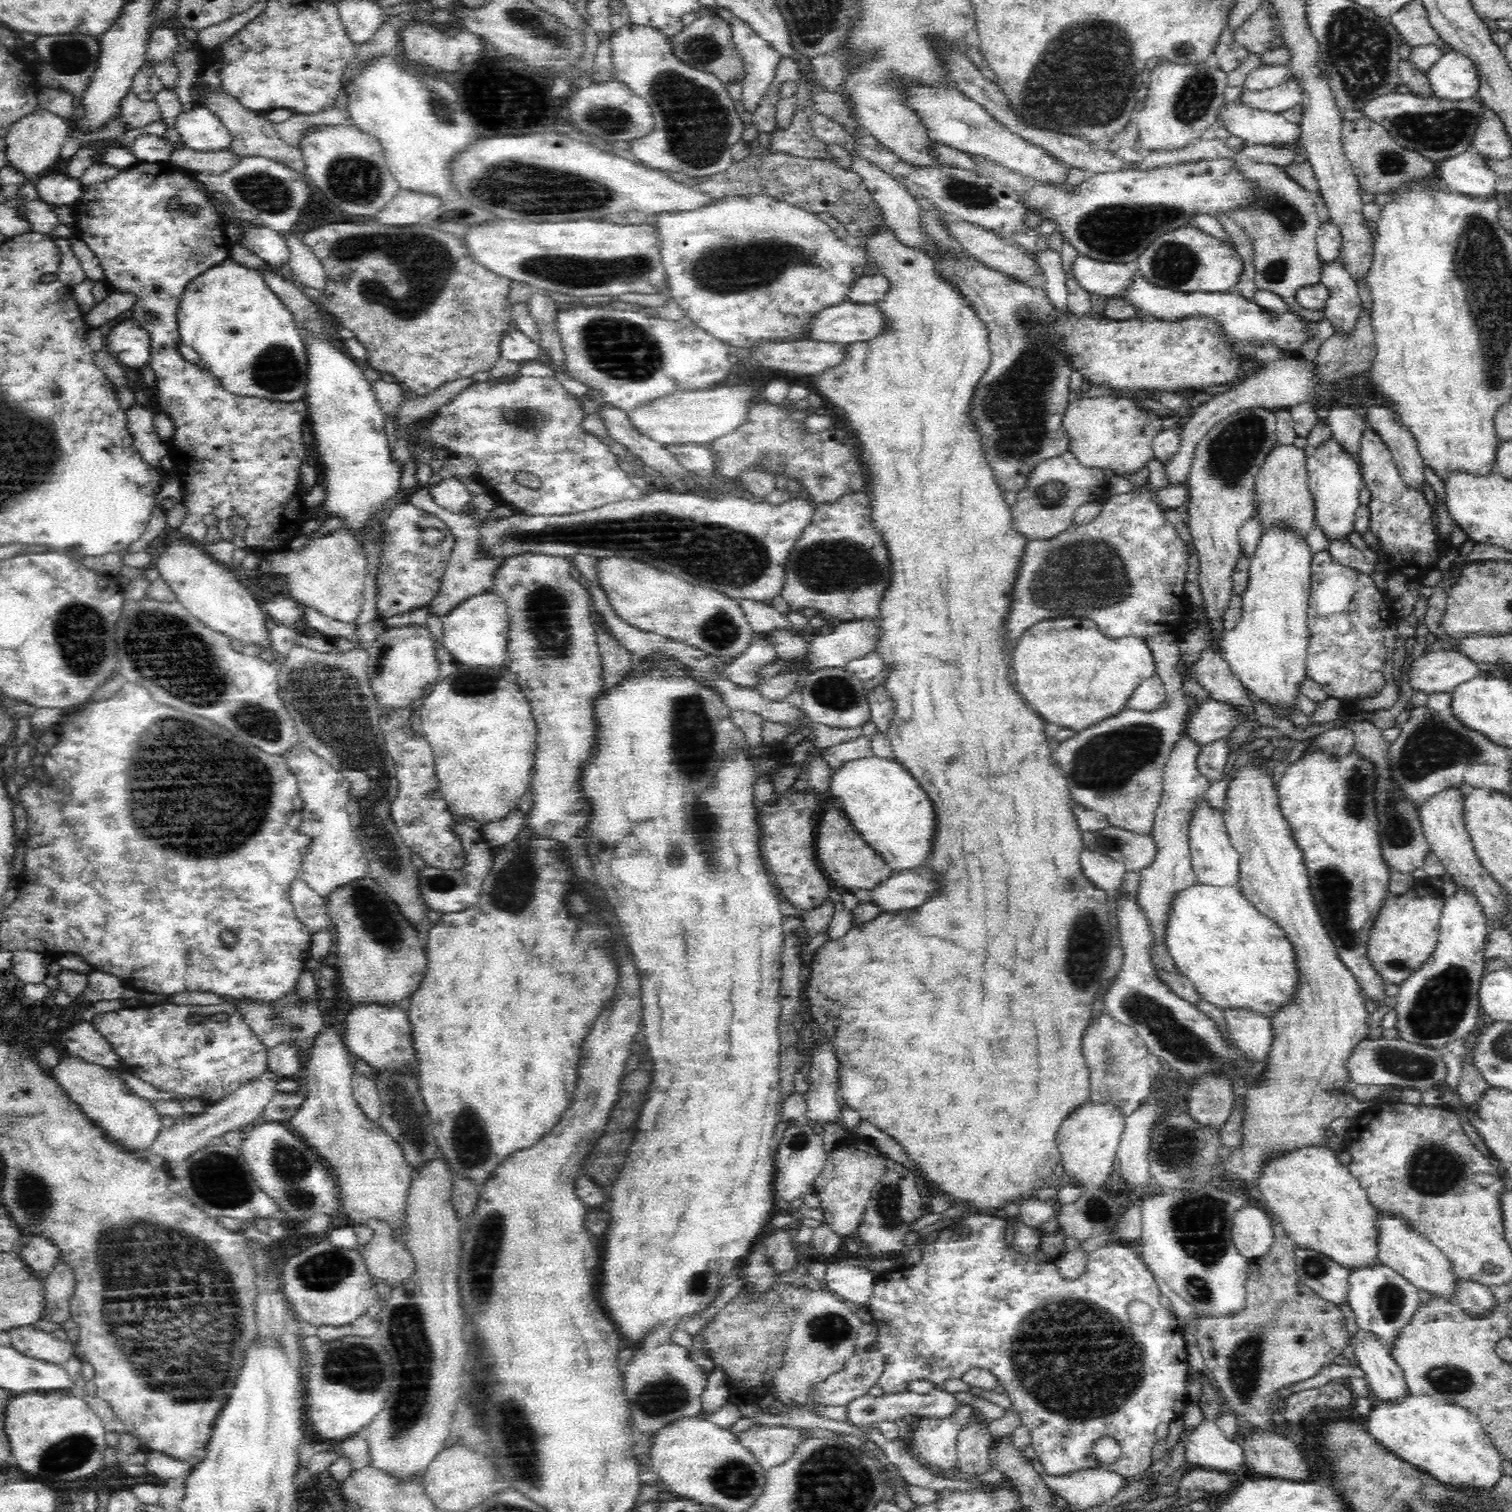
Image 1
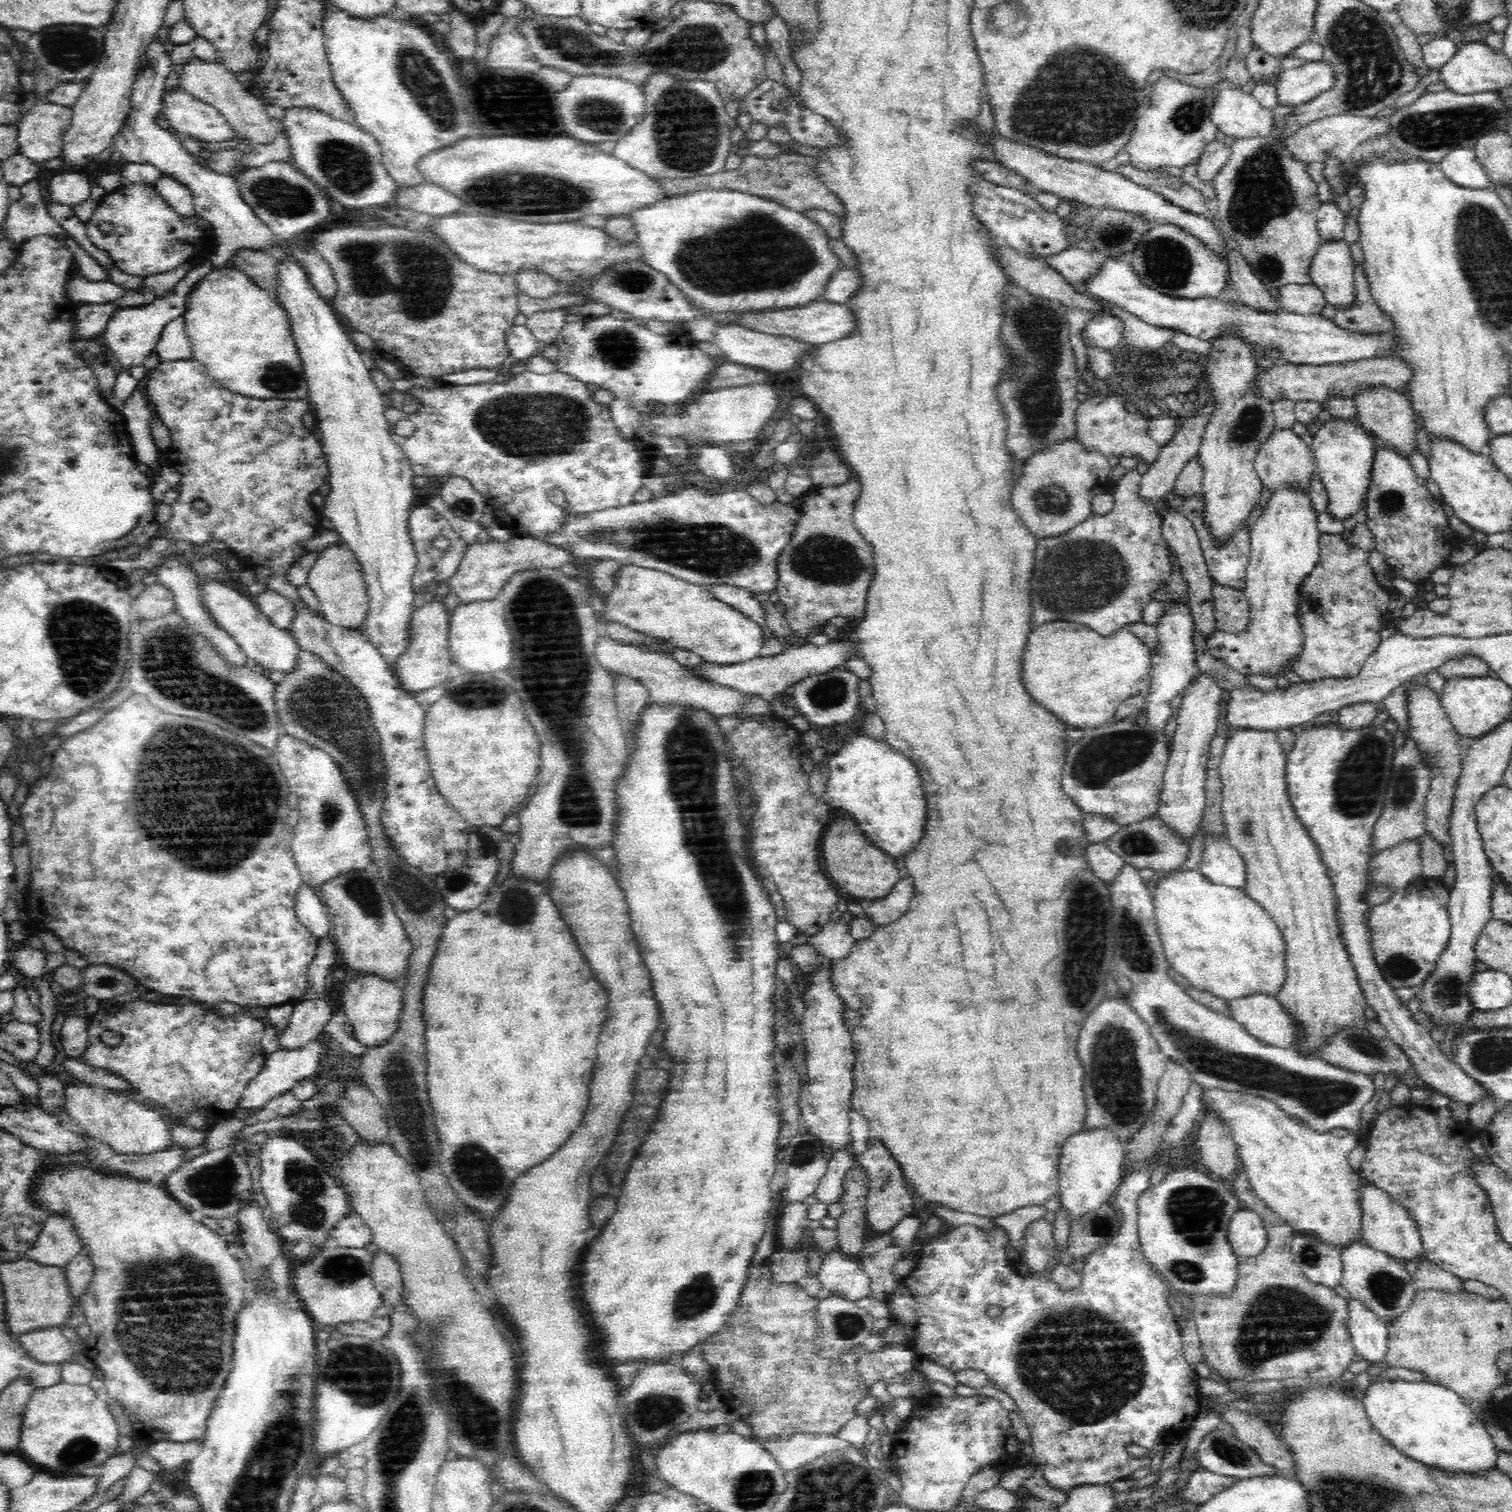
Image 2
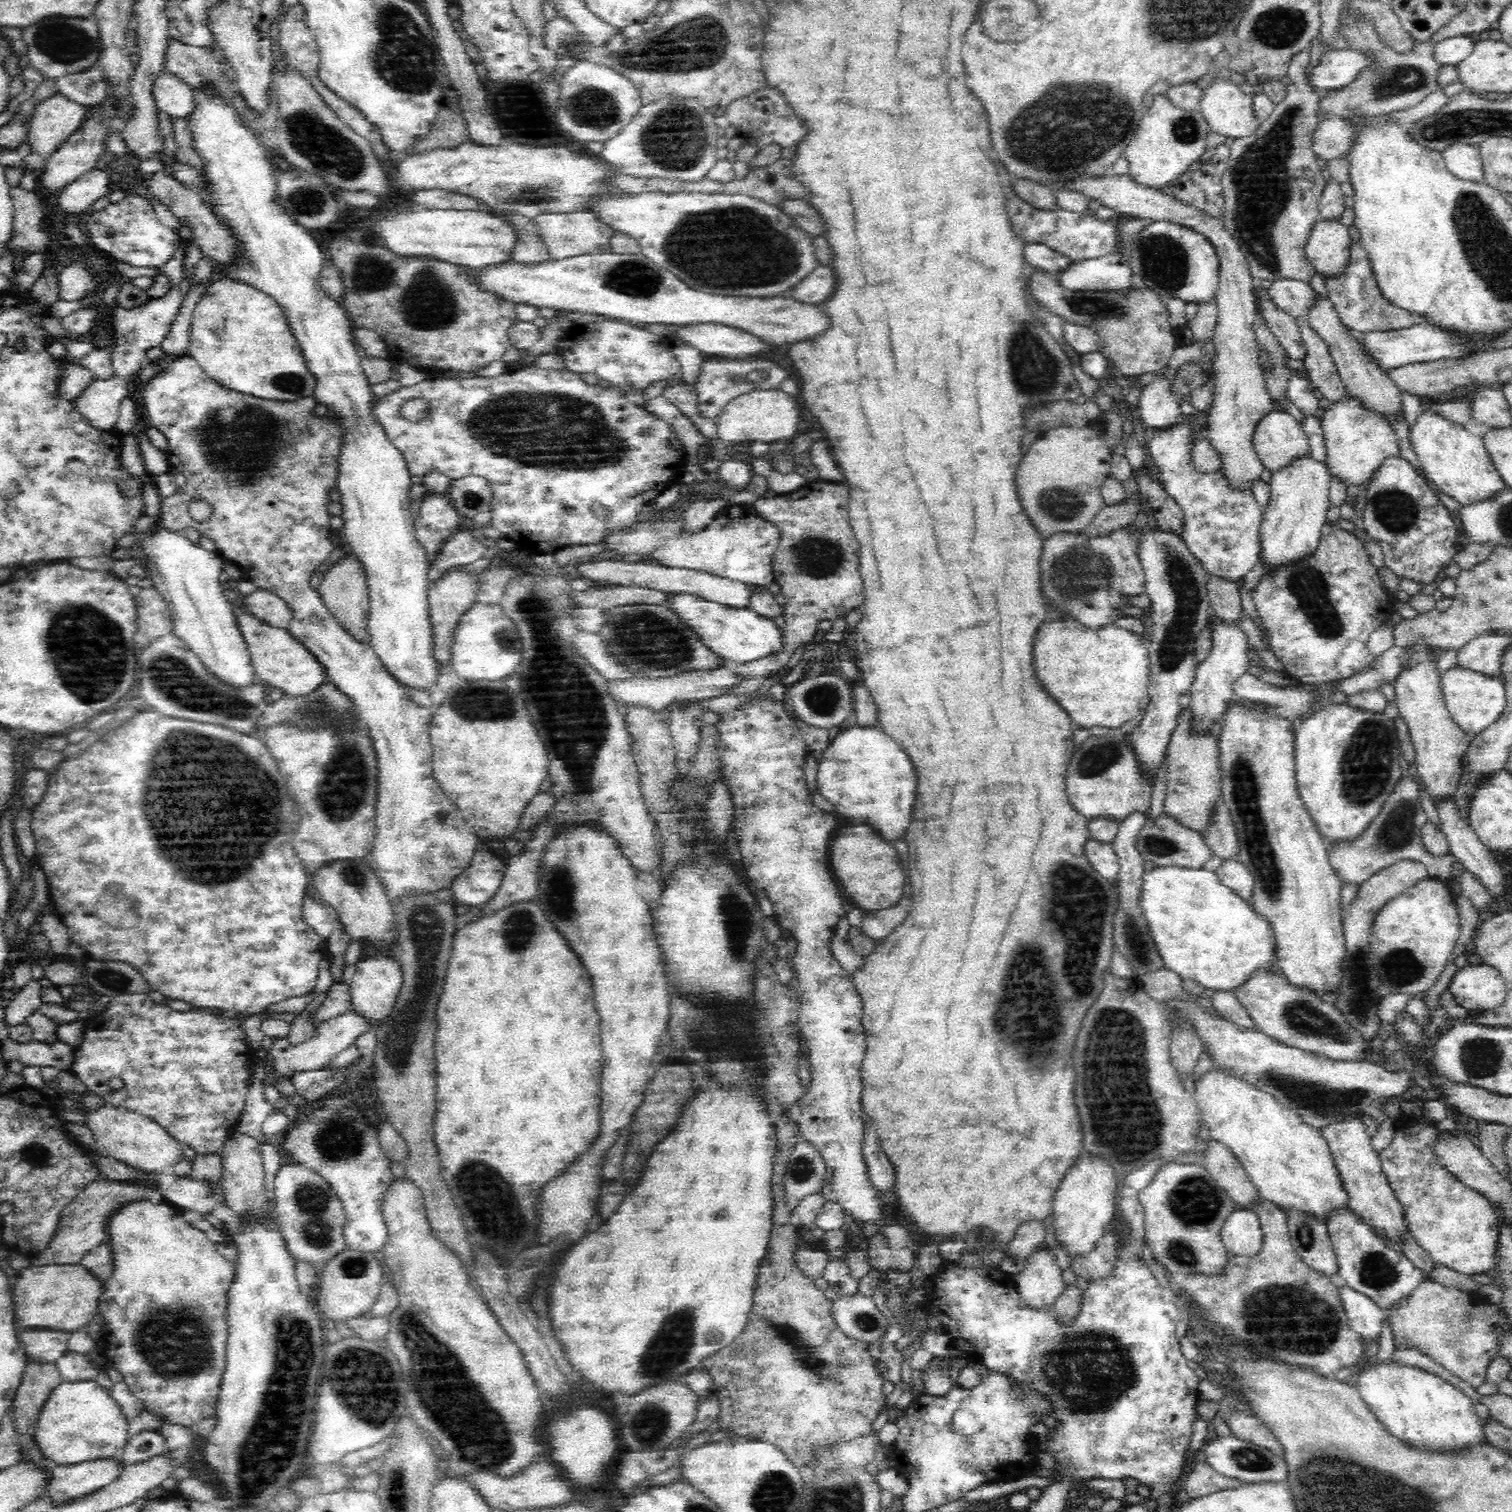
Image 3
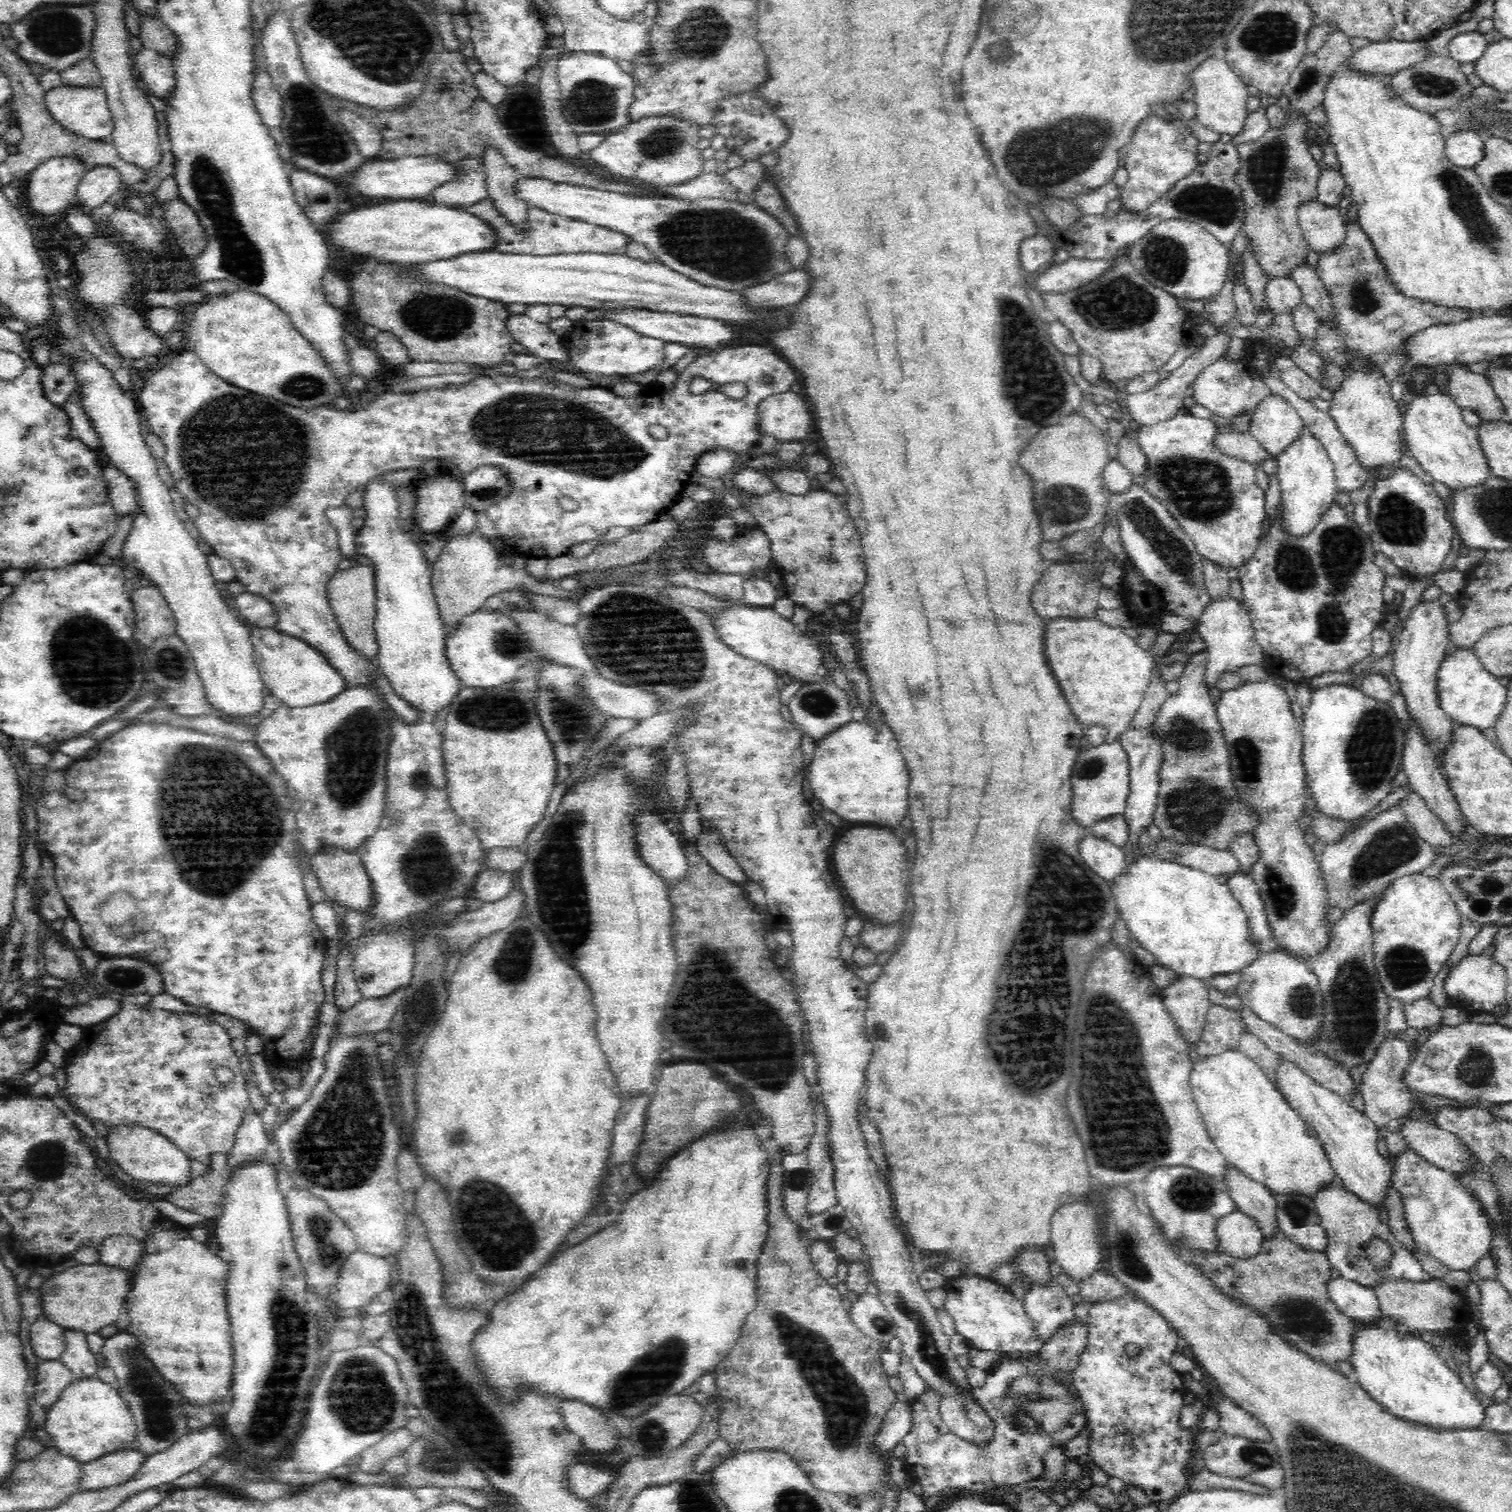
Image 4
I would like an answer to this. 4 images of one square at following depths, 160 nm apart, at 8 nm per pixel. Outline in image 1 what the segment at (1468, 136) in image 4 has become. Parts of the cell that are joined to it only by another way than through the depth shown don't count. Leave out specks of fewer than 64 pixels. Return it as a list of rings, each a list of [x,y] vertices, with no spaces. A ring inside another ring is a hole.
[[[1474,146],[1440,162],[1437,178],[1448,191],[1468,197],[1491,198],[1496,194],[1496,173]]]

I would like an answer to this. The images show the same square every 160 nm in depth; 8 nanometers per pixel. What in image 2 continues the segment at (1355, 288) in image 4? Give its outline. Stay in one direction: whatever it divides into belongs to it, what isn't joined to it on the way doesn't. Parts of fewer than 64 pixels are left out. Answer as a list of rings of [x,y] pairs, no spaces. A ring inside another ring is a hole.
[[[1358,266],[1355,268],[1355,288],[1357,302],[1348,310],[1338,310],[1335,313],[1333,324],[1342,330],[1349,330],[1356,334],[1373,334],[1382,336],[1392,331],[1389,318],[1381,312],[1380,307],[1372,298],[1370,284],[1365,277],[1365,269]]]

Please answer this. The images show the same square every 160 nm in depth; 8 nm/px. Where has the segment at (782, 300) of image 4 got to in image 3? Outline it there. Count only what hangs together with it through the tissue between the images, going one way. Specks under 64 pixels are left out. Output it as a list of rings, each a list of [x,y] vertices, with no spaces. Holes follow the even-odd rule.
[[[820,265],[814,273],[805,278],[800,286],[789,292],[789,297],[820,305],[826,302],[826,298],[830,298],[830,294],[836,292],[839,286],[837,281],[836,270],[832,270],[832,266]]]

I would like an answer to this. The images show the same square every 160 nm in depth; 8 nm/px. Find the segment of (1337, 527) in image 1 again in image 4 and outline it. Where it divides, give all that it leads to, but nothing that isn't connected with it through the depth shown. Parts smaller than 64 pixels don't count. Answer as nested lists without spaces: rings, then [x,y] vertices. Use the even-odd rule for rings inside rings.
[[[1382,370],[1358,371],[1349,374],[1342,386],[1333,394],[1329,416],[1345,444],[1353,450],[1357,464],[1366,470],[1393,465],[1404,456],[1402,453],[1403,416],[1398,401],[1390,392],[1390,380]]]

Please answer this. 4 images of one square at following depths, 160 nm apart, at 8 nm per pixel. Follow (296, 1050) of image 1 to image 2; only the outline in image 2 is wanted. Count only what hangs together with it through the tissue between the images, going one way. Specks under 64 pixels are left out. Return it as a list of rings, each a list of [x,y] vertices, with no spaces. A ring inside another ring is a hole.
[[[321,996],[318,998],[299,999],[297,1003],[293,1002],[292,1005],[292,1015],[290,1016],[290,1022],[288,1022],[288,1028],[284,1030],[284,1034],[279,1038],[279,1048],[284,1050],[306,1048],[308,1042],[315,1040],[323,1031],[323,1028],[334,1014],[334,1009],[329,999],[324,999]]]

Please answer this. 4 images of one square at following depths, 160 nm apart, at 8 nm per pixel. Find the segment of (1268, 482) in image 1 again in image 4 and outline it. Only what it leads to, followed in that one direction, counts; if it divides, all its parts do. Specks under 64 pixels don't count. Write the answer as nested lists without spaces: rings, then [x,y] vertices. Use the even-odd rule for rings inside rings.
[[[1272,394],[1254,408],[1250,434],[1274,459],[1304,434],[1302,418],[1286,400]]]

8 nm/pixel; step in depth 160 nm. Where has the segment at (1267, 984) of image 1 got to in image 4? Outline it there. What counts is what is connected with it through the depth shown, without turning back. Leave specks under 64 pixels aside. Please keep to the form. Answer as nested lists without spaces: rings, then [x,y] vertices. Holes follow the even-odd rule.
[[[1140,854],[1114,878],[1111,889],[1119,918],[1126,922],[1130,937],[1136,937],[1143,948],[1152,952],[1158,963],[1180,975],[1209,984],[1216,974],[1240,973],[1260,958],[1260,945],[1251,936],[1246,911],[1234,898],[1228,885],[1220,884],[1214,875],[1160,860],[1154,854]]]

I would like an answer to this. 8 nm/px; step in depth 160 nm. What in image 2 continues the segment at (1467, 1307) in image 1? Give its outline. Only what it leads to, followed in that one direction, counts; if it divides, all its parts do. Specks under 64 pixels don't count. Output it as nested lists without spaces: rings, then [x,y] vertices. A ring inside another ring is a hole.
[[[1423,1258],[1423,1262],[1417,1266],[1411,1277],[1416,1292],[1424,1289],[1443,1290],[1452,1294],[1467,1292],[1464,1289],[1464,1280],[1451,1272],[1442,1270],[1438,1265],[1426,1258]]]

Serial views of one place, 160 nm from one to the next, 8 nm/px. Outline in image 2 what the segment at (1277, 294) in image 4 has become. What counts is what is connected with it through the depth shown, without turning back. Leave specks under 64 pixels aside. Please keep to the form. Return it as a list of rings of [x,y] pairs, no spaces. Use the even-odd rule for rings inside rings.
[[[1314,284],[1281,287],[1281,307],[1296,314],[1321,314],[1326,308],[1324,292]]]

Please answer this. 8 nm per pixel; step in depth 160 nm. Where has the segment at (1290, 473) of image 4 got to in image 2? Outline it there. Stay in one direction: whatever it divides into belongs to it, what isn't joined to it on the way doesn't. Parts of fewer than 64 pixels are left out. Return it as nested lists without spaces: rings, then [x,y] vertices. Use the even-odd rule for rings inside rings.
[[[1280,488],[1271,492],[1271,499],[1252,528],[1251,551],[1245,570],[1244,594],[1249,602],[1249,621],[1237,633],[1214,629],[1205,639],[1209,656],[1220,659],[1226,666],[1248,676],[1280,678],[1292,672],[1292,662],[1304,652],[1306,633],[1300,623],[1300,586],[1310,576],[1319,559],[1319,532],[1316,526],[1318,513],[1314,511],[1308,494],[1299,488]]]

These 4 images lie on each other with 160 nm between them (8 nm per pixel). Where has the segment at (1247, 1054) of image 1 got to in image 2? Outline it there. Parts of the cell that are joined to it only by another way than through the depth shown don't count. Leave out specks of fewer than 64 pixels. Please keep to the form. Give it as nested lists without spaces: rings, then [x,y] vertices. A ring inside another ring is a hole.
[[[1252,994],[1236,998],[1227,1005],[1229,1016],[1261,1044],[1273,1048],[1292,1048],[1295,1045],[1295,1022],[1289,1020],[1275,998]]]

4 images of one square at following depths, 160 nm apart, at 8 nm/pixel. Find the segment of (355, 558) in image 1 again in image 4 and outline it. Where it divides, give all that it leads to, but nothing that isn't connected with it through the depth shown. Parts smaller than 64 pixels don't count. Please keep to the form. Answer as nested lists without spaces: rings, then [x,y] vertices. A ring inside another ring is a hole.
[[[361,561],[352,568],[335,572],[326,585],[328,600],[336,622],[340,625],[348,643],[360,651],[364,657],[372,659],[377,655],[377,642],[373,632],[373,618],[375,617],[375,584],[373,568],[367,561]]]

